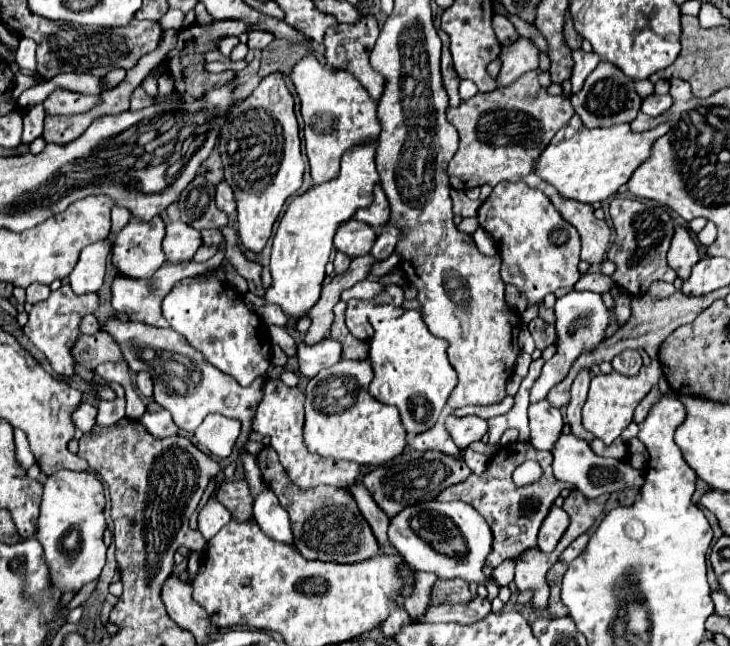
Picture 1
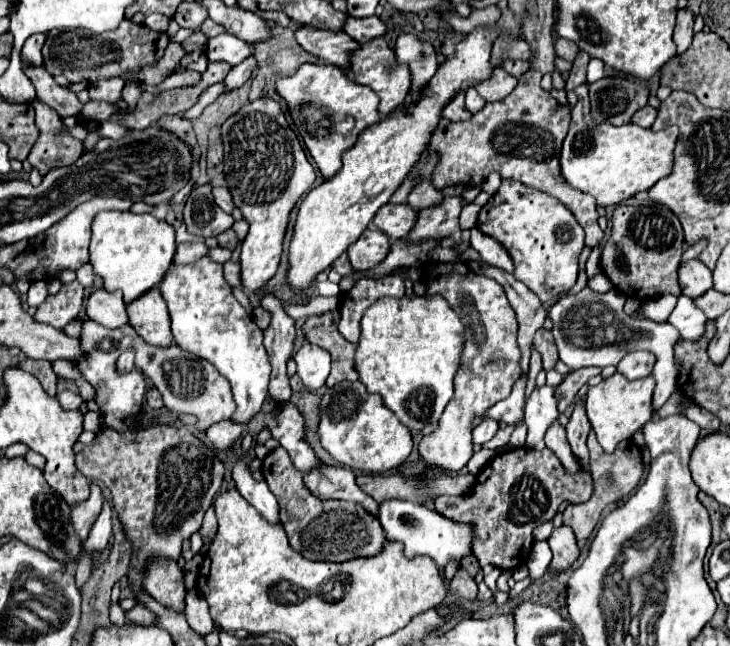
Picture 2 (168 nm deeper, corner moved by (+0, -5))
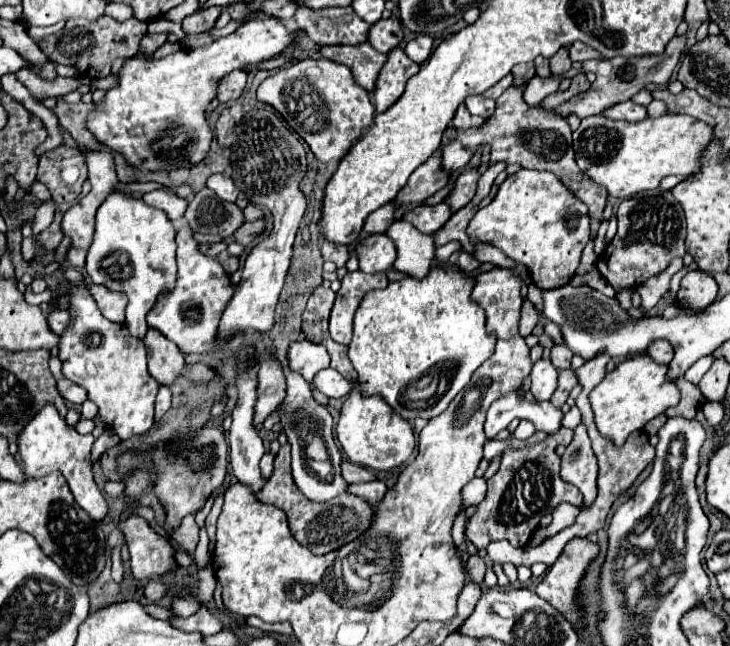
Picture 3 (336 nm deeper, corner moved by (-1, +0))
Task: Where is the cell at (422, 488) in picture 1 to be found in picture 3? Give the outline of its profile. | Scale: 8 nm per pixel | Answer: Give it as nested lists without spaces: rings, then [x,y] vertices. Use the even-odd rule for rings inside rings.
[[[342,461],[342,477],[346,483],[362,483],[362,481],[374,481],[374,473],[362,465],[354,465],[350,461]]]

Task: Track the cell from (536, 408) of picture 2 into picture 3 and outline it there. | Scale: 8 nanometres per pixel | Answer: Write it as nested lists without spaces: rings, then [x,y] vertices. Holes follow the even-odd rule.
[[[538,359],[530,373],[530,391],[538,401],[548,401],[556,391],[558,383],[558,369],[552,365],[550,359]]]

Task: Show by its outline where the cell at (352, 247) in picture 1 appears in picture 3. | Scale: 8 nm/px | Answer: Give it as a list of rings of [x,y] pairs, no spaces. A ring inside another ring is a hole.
[[[380,233],[362,239],[356,247],[356,253],[360,257],[360,271],[364,273],[386,273],[396,261],[396,247],[392,239]]]

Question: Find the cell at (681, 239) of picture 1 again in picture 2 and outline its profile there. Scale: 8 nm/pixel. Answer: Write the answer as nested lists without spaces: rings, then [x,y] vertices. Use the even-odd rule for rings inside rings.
[[[697,258],[681,262],[679,264],[679,284],[685,296],[697,298],[713,286],[711,270],[705,264],[697,262]]]

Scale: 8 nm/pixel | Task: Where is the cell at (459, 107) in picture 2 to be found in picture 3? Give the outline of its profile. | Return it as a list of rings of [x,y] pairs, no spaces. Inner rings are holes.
[[[460,105],[458,107],[458,111],[456,111],[456,117],[454,117],[454,121],[452,121],[452,125],[456,127],[456,129],[470,129],[470,127],[480,127],[484,121],[480,121],[478,117],[474,117],[474,115],[470,115],[468,113],[468,109],[464,107],[464,105]]]

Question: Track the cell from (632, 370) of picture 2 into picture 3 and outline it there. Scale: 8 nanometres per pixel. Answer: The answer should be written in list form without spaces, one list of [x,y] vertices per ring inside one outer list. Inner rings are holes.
[[[658,339],[658,341],[652,341],[652,343],[650,343],[650,347],[648,347],[648,355],[650,355],[656,363],[664,363],[664,365],[668,365],[668,363],[672,361],[672,357],[674,357],[674,349],[672,349],[670,343]]]

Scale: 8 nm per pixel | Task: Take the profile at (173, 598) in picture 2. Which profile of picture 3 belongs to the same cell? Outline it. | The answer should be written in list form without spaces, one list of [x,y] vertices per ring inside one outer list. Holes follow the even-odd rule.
[[[130,515],[118,525],[118,529],[126,537],[132,575],[136,579],[152,579],[176,567],[172,545],[166,537],[158,535],[144,517]]]

